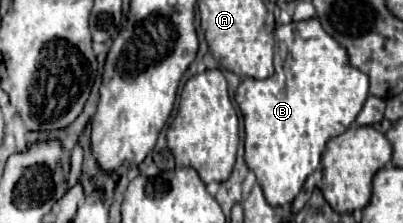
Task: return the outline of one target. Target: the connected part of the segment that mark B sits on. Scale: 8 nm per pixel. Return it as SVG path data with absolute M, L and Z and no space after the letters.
M314 17L314 19L306 19L306 21L298 23L298 25L300 25L300 27L298 27L298 33L300 33L298 37L304 37L304 39L298 39L298 41L292 45L294 49L288 51L288 57L286 57L286 61L284 61L282 75L280 75L280 77L274 75L274 77L268 77L268 79L264 79L264 81L260 81L260 79L244 79L244 81L238 85L238 89L236 89L236 103L238 103L238 107L240 107L242 115L244 115L246 165L250 167L250 171L254 171L254 175L256 175L256 179L258 179L262 191L264 191L264 197L266 197L268 203L274 205L274 207L276 207L276 205L286 205L286 203L292 203L292 201L294 201L294 197L296 197L296 195L300 193L300 189L304 187L306 177L308 177L314 169L318 169L318 165L320 165L320 161L322 161L322 153L324 153L324 149L326 149L326 143L328 143L330 139L342 135L342 133L354 123L356 115L360 113L360 109L362 109L362 105L364 105L364 101L366 101L366 97L368 97L368 75L364 75L360 69L356 69L356 67L350 65L346 49L344 49L332 35L328 35L328 33L322 29L320 21Z

